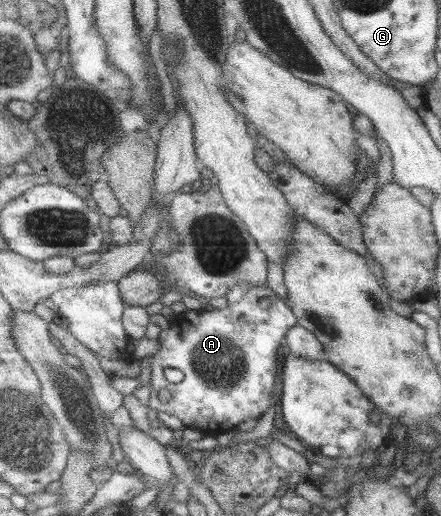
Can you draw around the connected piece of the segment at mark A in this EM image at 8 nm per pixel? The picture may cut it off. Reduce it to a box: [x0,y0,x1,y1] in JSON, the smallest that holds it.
[144,282,299,438]

